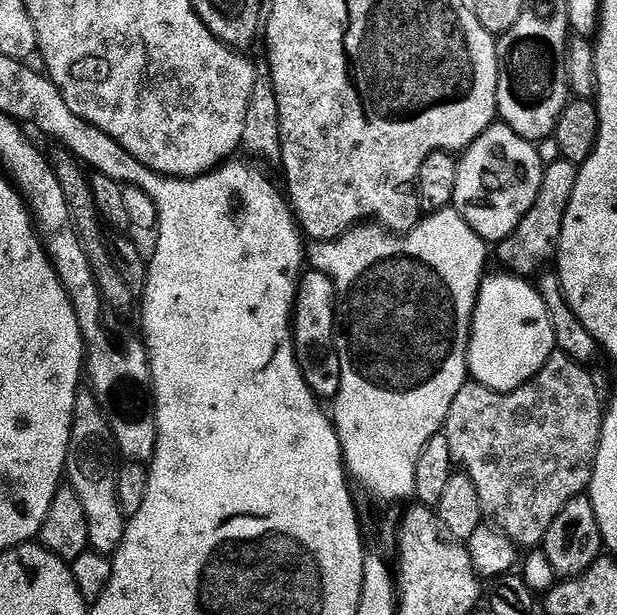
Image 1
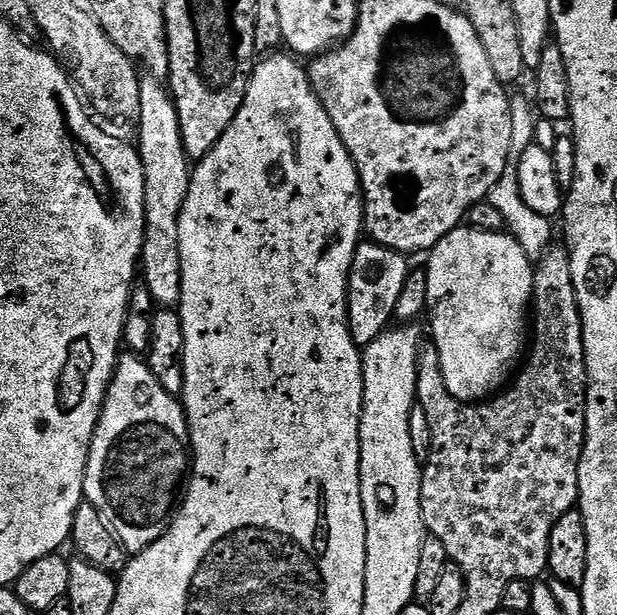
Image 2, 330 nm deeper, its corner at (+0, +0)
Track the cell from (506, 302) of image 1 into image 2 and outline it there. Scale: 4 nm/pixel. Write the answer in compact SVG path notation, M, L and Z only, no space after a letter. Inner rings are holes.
M461 226L446 234L446 238L439 240L436 247L431 249L428 258L428 298L434 305L431 309L432 336L436 339L433 341L440 355L446 390L450 390L456 400L487 401L509 383L513 375L512 367L520 351L526 348L524 323L530 320L533 261L524 253L524 247L515 236L504 232L483 232L471 226Z

